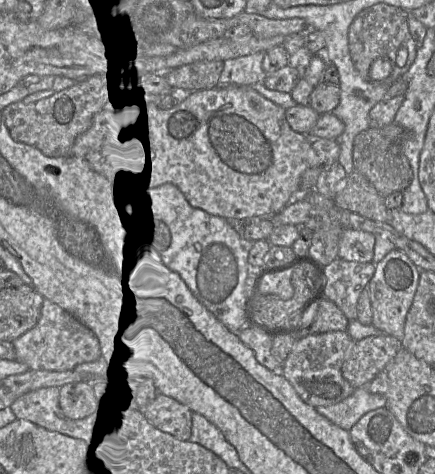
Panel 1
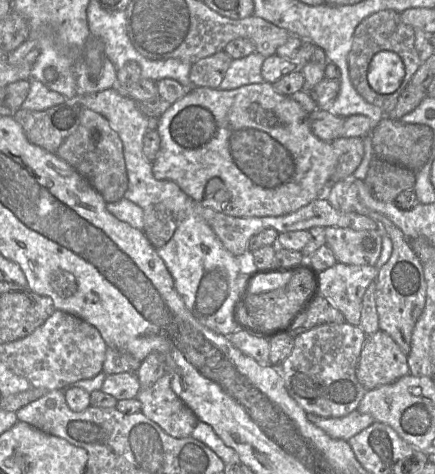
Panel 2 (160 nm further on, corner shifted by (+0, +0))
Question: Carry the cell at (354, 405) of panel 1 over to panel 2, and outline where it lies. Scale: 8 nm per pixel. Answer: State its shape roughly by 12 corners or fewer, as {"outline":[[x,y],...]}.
{"outline":[[357,410],[341,418],[307,419],[329,437],[347,442],[375,422]]}

